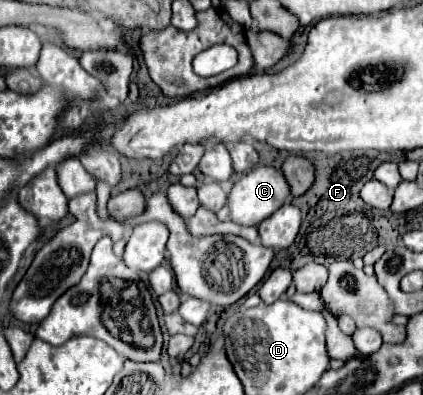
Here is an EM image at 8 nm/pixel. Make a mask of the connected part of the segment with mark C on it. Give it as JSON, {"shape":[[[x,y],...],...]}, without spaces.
{"shape":[[[257,167],[243,175],[231,189],[227,197],[227,207],[229,207],[229,219],[237,225],[245,227],[257,227],[263,219],[271,217],[285,201],[289,199],[289,185],[279,169],[273,167]]]}

